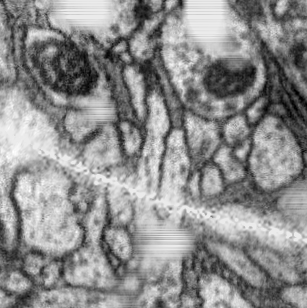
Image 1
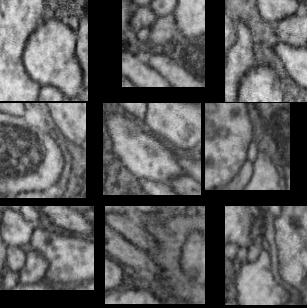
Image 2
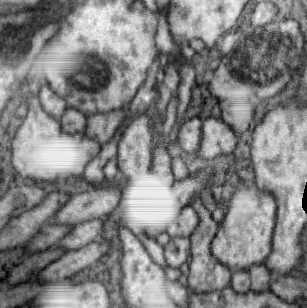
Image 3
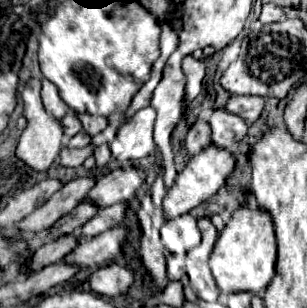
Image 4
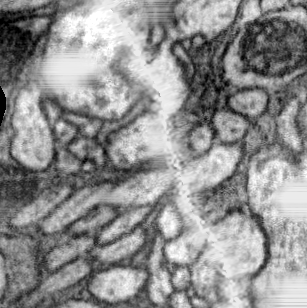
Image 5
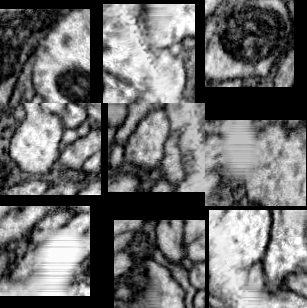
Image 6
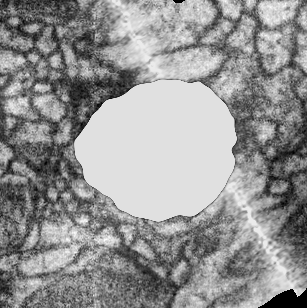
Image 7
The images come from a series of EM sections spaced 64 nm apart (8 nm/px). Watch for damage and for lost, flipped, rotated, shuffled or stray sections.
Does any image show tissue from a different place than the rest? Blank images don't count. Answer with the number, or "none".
7

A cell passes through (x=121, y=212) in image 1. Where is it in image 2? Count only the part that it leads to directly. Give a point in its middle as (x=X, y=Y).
(x=16, y=232)

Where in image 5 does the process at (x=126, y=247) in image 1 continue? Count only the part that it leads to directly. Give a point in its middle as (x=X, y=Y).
(x=181, y=278)

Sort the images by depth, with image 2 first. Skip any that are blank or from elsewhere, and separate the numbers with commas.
2, 5, 4, 6, 3, 1

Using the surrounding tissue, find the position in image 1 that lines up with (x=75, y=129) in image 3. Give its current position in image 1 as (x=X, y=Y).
(x=238, y=134)

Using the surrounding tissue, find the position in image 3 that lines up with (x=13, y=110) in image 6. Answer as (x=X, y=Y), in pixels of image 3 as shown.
(x=10, y=112)

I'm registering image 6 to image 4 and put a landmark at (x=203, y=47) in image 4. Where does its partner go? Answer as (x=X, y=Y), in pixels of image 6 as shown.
(x=183, y=42)

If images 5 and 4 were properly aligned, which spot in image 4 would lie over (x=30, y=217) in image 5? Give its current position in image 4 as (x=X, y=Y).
(x=25, y=209)

